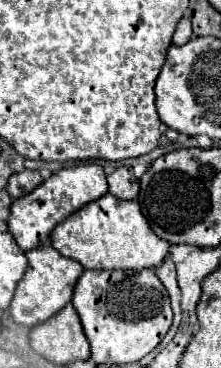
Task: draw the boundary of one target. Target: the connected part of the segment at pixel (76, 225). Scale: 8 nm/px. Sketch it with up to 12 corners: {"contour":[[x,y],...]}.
{"contour":[[110,193],[54,229],[84,269],[154,269],[170,247]]}

